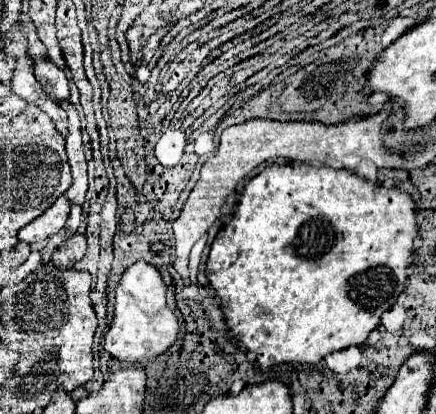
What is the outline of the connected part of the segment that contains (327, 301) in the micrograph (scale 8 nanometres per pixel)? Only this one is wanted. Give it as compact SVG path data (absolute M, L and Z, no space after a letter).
M269 166L255 178L251 178L243 192L241 200L235 208L235 214L229 224L225 224L215 242L211 244L209 260L205 276L211 288L221 298L221 310L225 324L229 326L229 336L243 346L247 352L255 354L255 362L261 370L275 366L275 364L317 364L323 356L349 348L351 344L363 344L373 328L379 326L379 318L385 310L389 310L397 296L403 292L403 284L407 280L407 266L413 254L413 240L417 238L417 224L415 224L415 206L409 194L397 188L383 188L379 184L369 184L367 180L359 178L349 170L335 170L327 166Z

